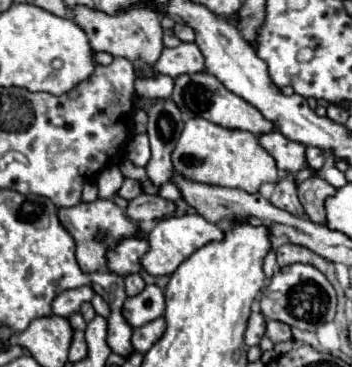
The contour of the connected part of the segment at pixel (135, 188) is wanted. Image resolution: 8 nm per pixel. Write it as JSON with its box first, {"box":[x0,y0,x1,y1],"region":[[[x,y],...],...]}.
{"box":[117,179,141,201],"region":[[[125,179],[123,187],[117,191],[117,195],[123,197],[123,199],[127,199],[127,201],[135,199],[139,193],[141,193],[141,185],[137,181],[133,181],[133,179]]]}

